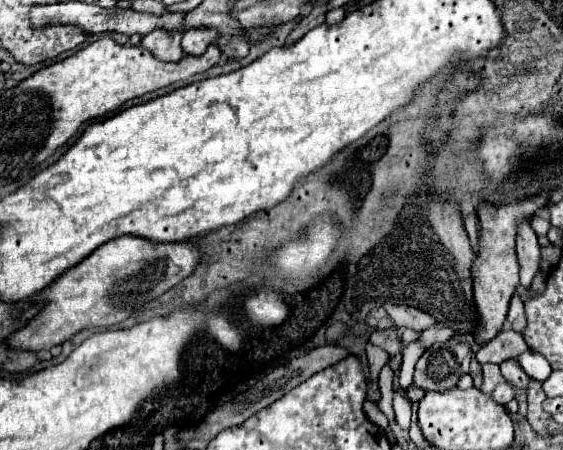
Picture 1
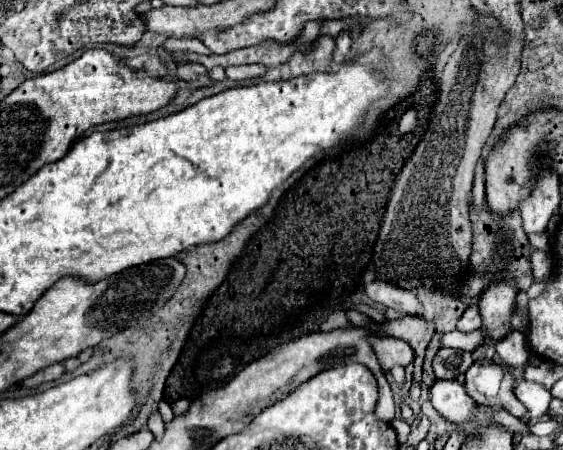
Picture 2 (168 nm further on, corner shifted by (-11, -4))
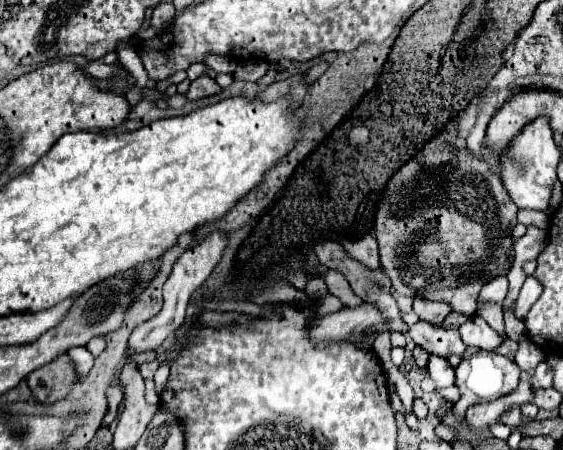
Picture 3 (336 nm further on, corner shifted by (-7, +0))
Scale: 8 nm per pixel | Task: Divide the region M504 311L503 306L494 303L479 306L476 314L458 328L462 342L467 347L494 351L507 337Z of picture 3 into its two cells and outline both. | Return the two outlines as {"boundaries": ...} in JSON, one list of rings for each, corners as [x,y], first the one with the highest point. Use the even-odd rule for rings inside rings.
{"boundaries":[[[[488,303],[481,305],[477,308],[476,314],[484,319],[484,322],[490,325],[491,329],[496,333],[506,338],[506,329],[504,324],[504,311],[503,306],[496,305],[494,303]]],[[[478,314],[470,316],[466,323],[460,325],[458,331],[467,347],[477,347],[484,351],[494,351],[505,340]]]]}

